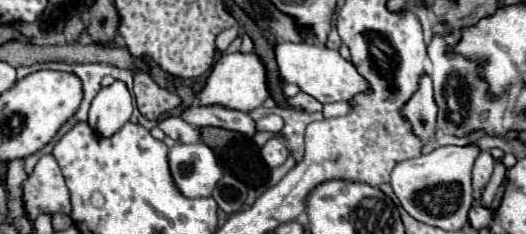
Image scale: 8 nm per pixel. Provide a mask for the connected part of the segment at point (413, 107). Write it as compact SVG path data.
M422 75L418 91L412 99L402 107L402 115L412 123L414 133L422 141L430 141L436 137L436 101L432 91L432 81L428 75Z

